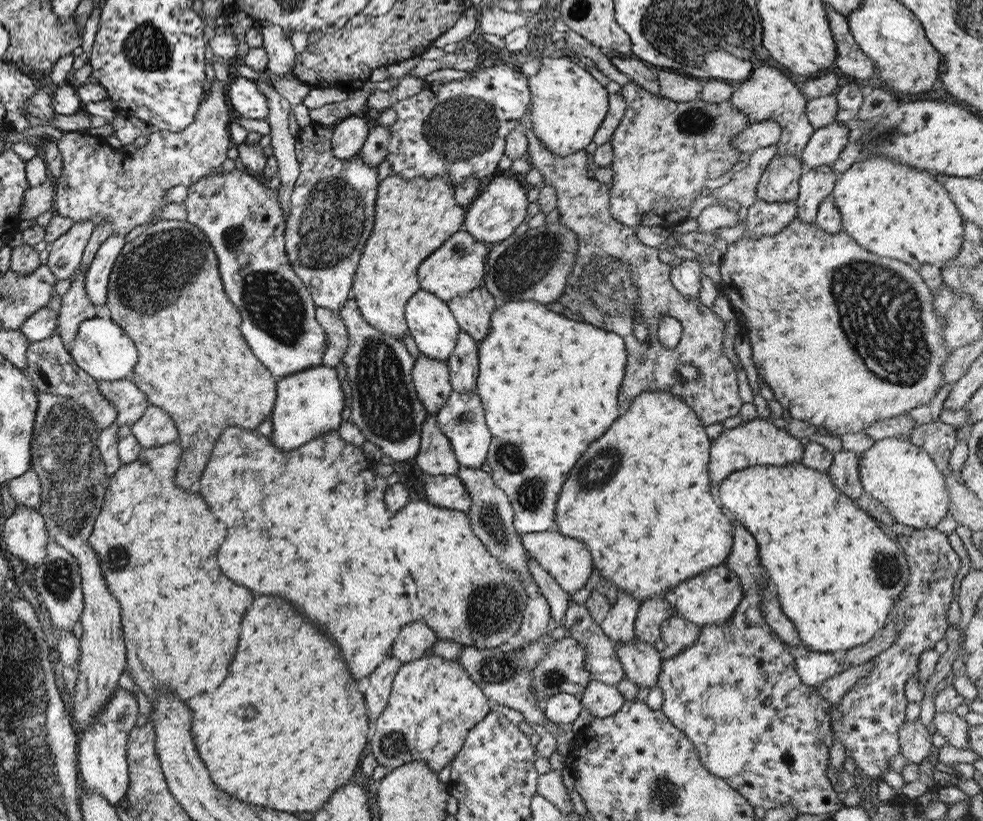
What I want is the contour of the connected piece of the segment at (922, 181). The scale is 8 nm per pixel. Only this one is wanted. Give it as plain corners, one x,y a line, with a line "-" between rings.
875,154
867,160
856,160
839,174
829,197
841,216
840,230
845,230
855,240
855,244
877,256
905,262
918,271
921,264
933,264
935,268
944,269
959,252
962,242
962,218
945,188
928,172
913,170
905,164
899,164
897,160
893,162
893,158

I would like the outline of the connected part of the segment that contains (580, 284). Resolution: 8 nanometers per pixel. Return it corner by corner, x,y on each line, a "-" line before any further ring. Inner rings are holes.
531,102
520,120
528,141
526,156
530,166
543,178
540,185
553,186
557,194
557,221
577,236
575,265
567,275
563,296
557,302
563,306
561,314
565,318
613,332
624,340
627,362
617,393
621,412
629,408
637,394
659,390
683,400
683,404
697,414
703,427
739,414
742,402
737,394
735,367
722,352
724,322
709,307
699,303
698,298
681,297
669,282
669,265
658,259
657,248
639,242
631,227
610,215
608,186
587,176
588,154
584,150
557,156
538,144
531,132
530,106
-
637,313
647,324
645,339
633,336
633,316
-
663,315
675,318
682,326
679,342
673,348
665,348
657,341
657,323
-
681,363
691,364
699,371
697,380
683,384
673,376
673,369

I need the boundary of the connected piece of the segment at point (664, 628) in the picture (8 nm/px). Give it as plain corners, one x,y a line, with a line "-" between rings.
671,614
669,617
660,626
660,639
665,644
660,656
662,659
671,658
683,648
691,646
700,634
699,627
683,621
677,614

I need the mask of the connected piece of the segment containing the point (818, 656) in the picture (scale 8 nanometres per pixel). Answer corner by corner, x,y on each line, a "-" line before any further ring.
785,644
785,648
793,656
795,672
803,684
817,686
826,678
843,671
839,666
839,655
810,651
805,646

